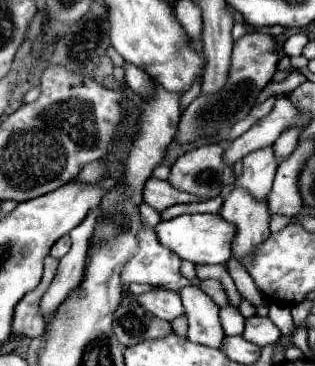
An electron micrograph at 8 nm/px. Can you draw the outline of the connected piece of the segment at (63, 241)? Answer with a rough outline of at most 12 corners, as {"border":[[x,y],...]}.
{"border":[[68,235],[60,237],[52,249],[50,255],[56,259],[62,259],[72,243]]}

